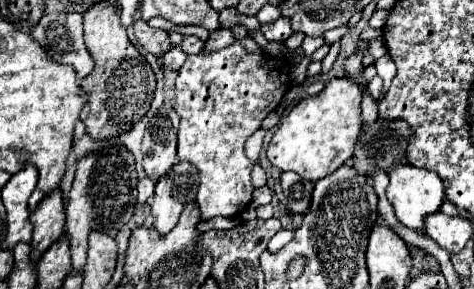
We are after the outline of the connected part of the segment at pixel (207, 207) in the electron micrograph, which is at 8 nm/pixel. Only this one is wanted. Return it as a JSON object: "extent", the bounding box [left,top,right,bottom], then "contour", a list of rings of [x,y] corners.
{"extent":[175,25,289,221],"contour":[[[243,25],[231,27],[235,35],[235,45],[223,47],[219,51],[189,55],[183,67],[179,69],[179,77],[175,83],[175,111],[181,117],[179,125],[179,159],[189,161],[199,169],[201,185],[197,193],[197,203],[201,211],[201,219],[209,221],[213,217],[233,217],[243,213],[253,195],[251,185],[251,169],[253,161],[245,155],[245,141],[261,127],[261,121],[281,103],[285,91],[289,89],[289,63],[279,57],[269,57],[263,53],[251,53],[241,45],[241,39],[247,37],[247,29]]]}

